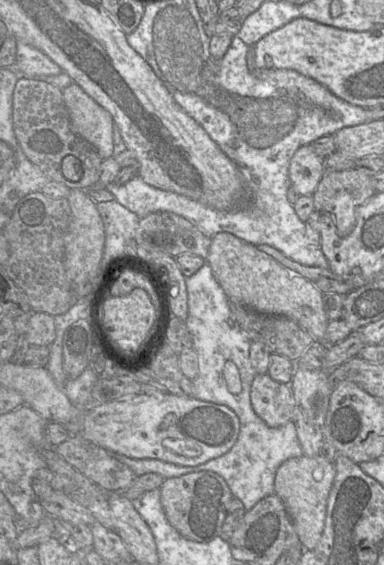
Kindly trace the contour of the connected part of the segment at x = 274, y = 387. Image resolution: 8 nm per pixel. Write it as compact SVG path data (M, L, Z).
M267 373L256 374L251 385L250 401L257 416L271 428L293 419L295 400L289 384L273 380Z

